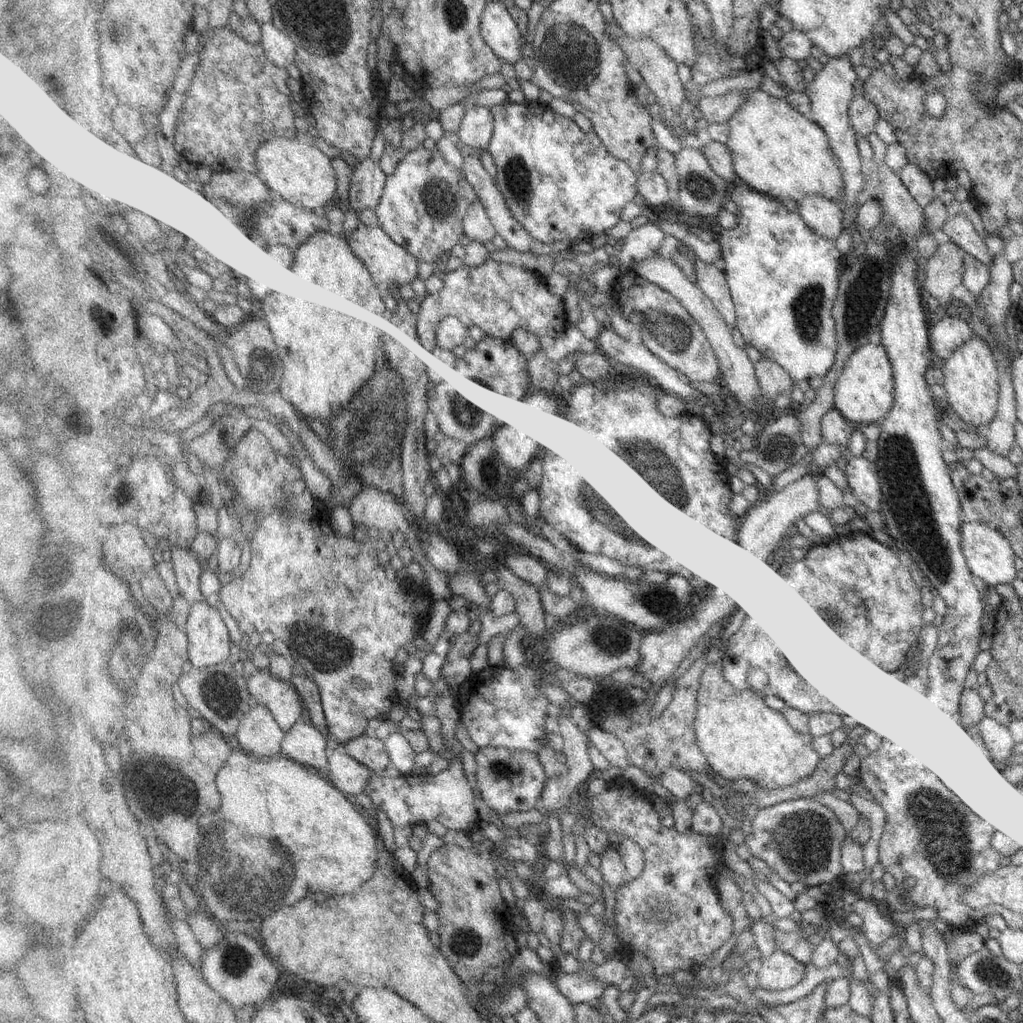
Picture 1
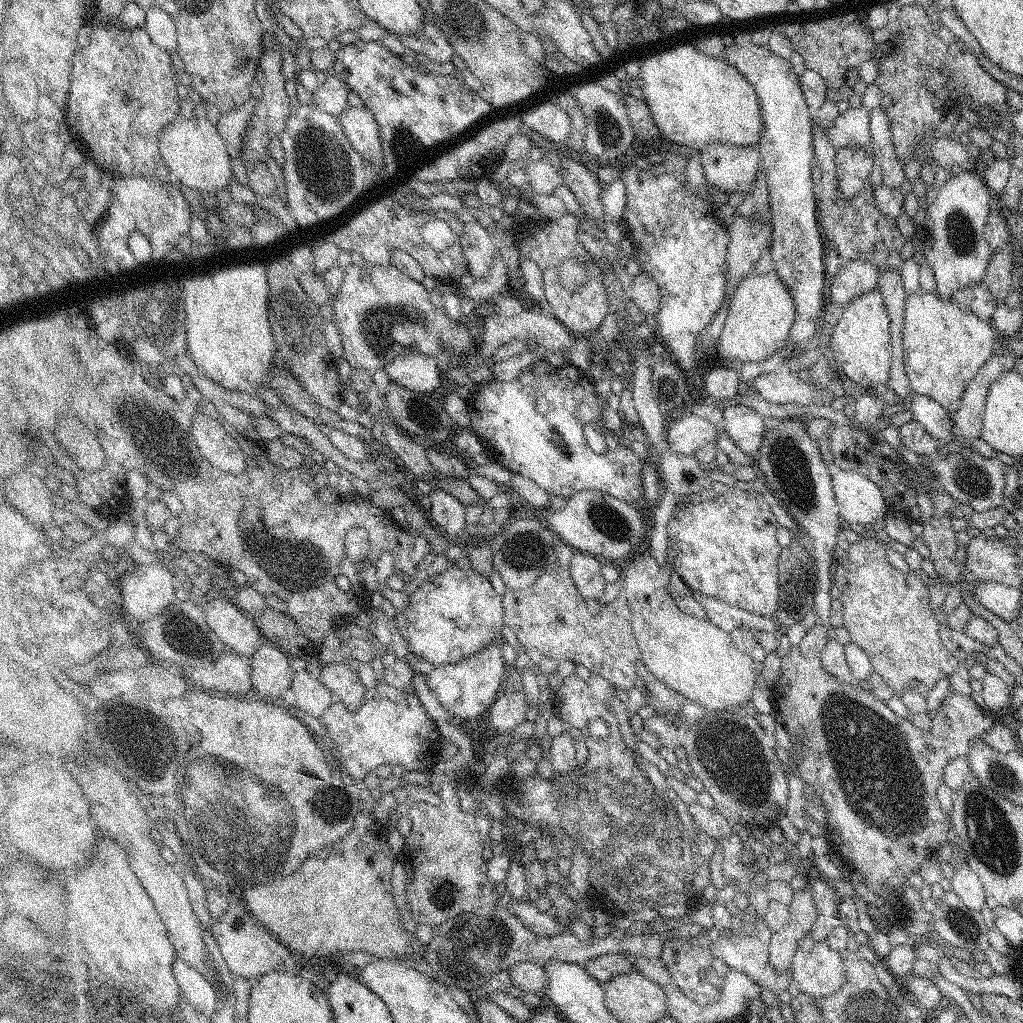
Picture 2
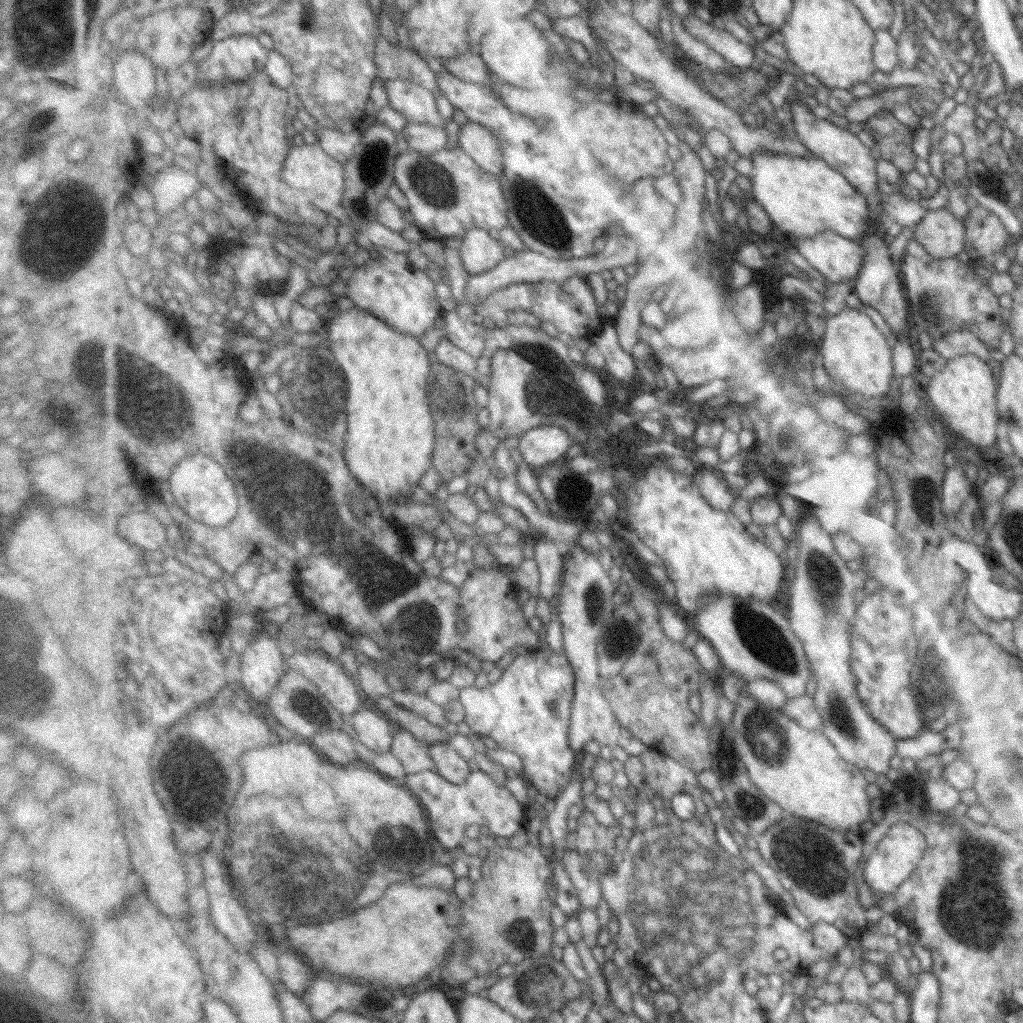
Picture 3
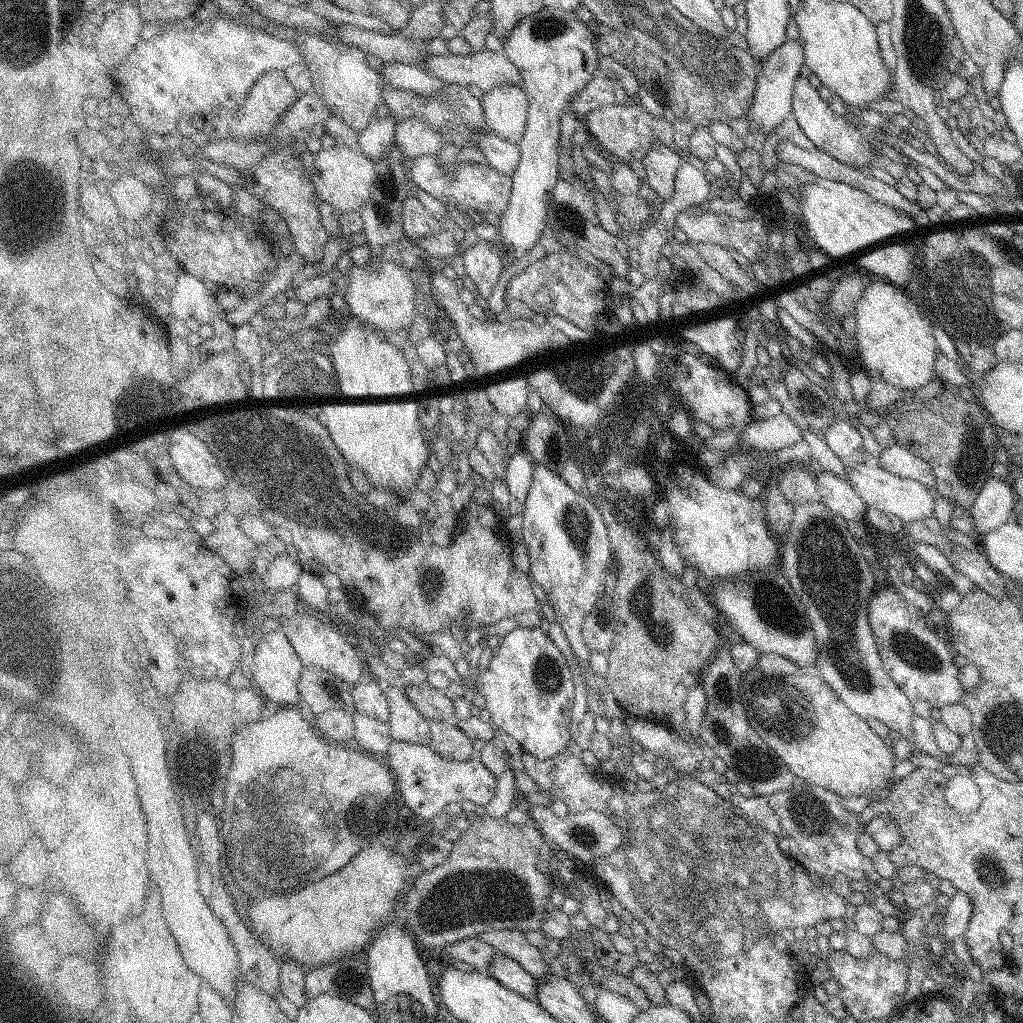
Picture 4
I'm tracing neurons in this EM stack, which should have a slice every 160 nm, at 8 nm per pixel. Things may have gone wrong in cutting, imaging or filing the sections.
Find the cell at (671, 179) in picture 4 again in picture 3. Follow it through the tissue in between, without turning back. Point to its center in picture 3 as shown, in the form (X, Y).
(657, 212)

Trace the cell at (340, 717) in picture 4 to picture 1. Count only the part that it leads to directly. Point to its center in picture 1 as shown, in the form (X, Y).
(260, 734)

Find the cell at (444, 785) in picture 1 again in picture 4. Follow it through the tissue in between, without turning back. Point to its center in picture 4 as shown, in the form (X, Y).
(430, 784)

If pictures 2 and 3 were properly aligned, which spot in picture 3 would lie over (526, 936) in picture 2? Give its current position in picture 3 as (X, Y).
(579, 983)

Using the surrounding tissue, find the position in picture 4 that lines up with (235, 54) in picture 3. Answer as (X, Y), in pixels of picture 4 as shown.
(226, 40)

